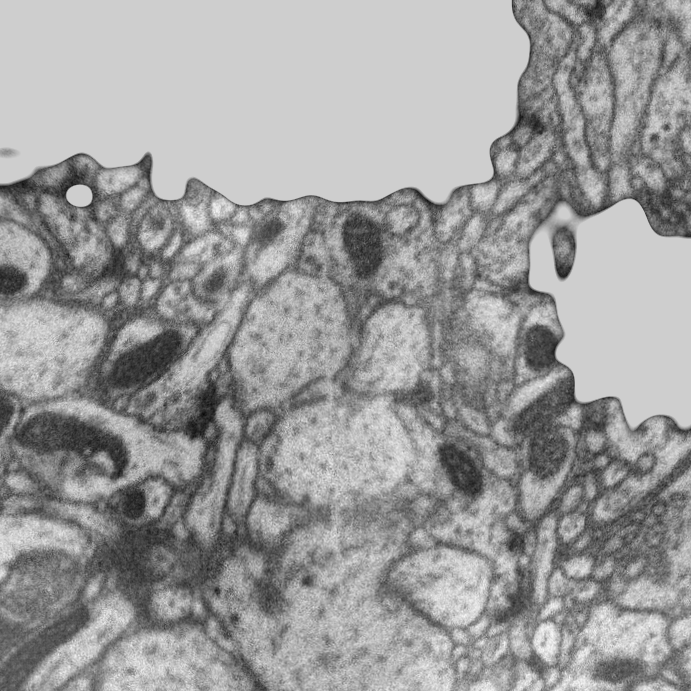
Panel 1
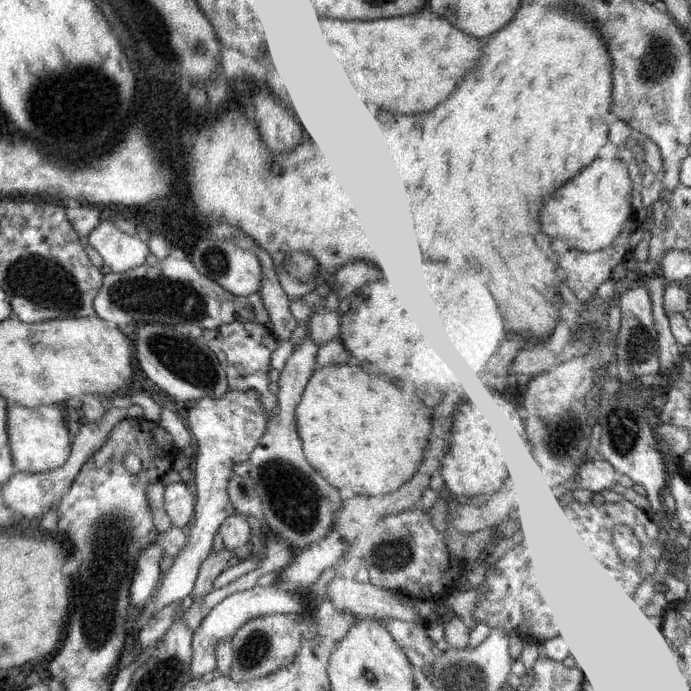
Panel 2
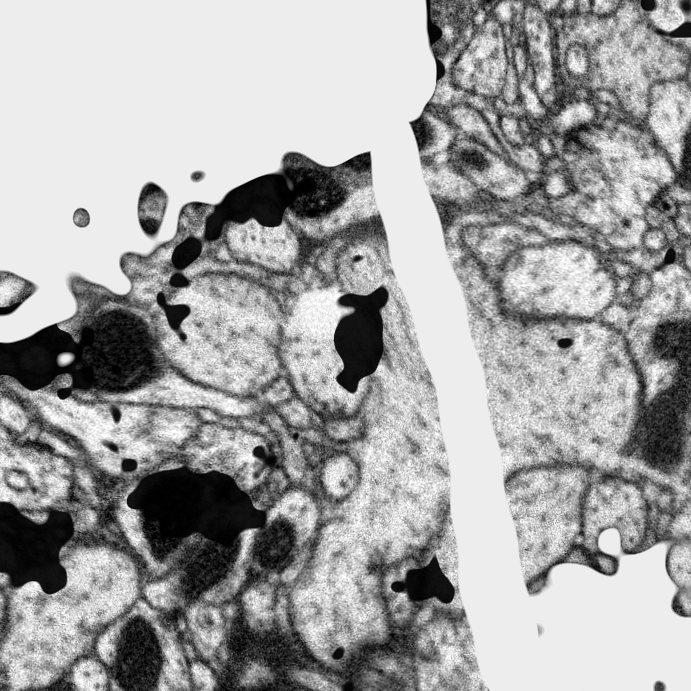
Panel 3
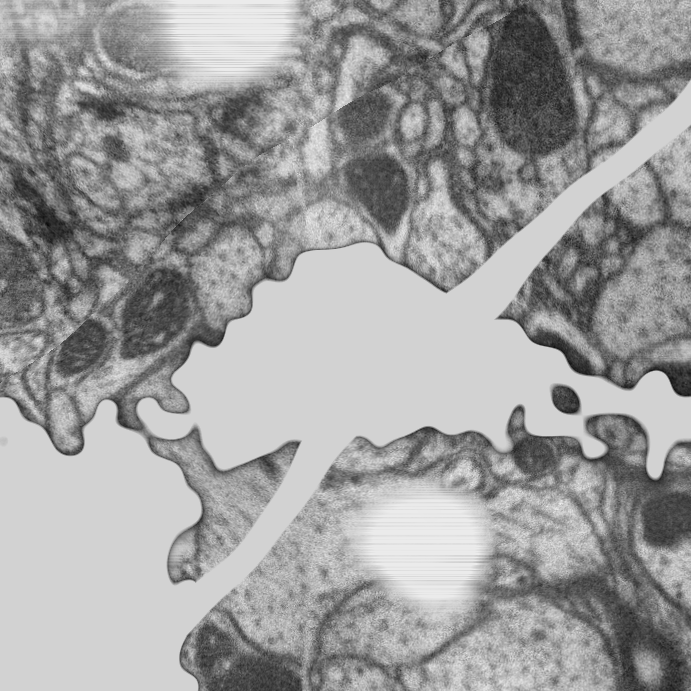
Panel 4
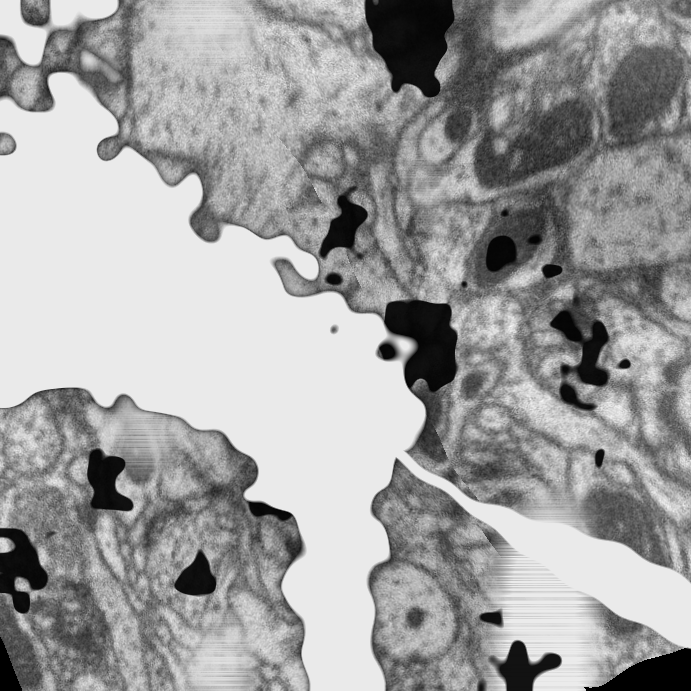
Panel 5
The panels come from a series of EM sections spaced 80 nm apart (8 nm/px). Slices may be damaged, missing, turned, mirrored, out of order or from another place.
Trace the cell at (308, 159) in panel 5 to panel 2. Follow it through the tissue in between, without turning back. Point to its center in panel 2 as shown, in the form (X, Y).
(348, 278)

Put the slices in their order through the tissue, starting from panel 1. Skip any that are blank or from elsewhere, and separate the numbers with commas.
1, 5, 2, 3, 4

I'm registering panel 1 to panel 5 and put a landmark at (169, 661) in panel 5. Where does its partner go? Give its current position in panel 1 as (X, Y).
(578, 158)

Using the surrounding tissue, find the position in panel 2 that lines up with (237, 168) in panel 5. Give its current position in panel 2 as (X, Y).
(495, 210)

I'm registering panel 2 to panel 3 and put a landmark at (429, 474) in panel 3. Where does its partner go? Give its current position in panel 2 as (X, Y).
(415, 160)

